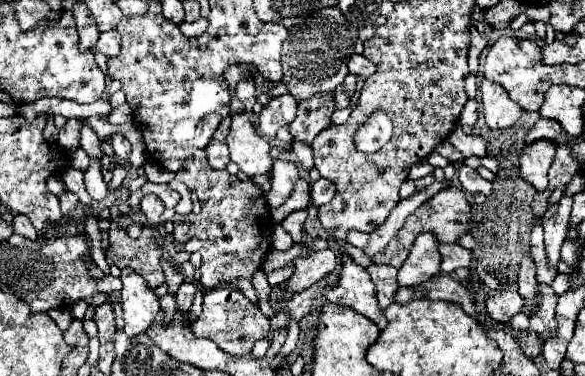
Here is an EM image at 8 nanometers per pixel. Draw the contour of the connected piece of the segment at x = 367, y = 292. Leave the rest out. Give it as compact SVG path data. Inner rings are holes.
M344 254L342 260L344 262L342 262L342 274L338 286L326 294L328 302L342 304L356 310L362 316L370 318L380 330L384 330L388 320L384 316L384 310L378 304L374 282L370 280L368 272L362 266L350 260L350 256Z

